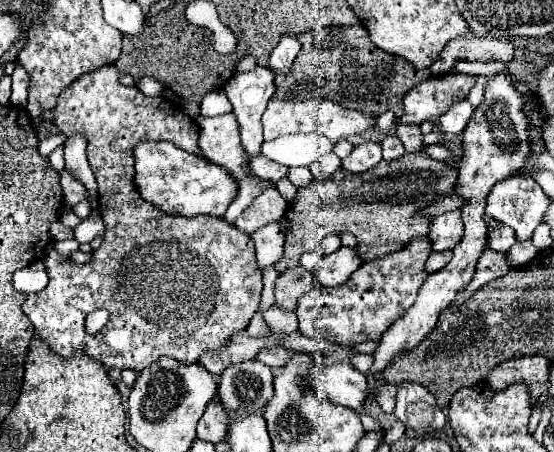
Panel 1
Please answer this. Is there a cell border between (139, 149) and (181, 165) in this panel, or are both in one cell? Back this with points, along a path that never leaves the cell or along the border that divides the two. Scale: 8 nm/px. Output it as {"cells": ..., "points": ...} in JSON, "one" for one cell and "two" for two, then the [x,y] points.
{"cells":"one","points":[[155,159]]}

